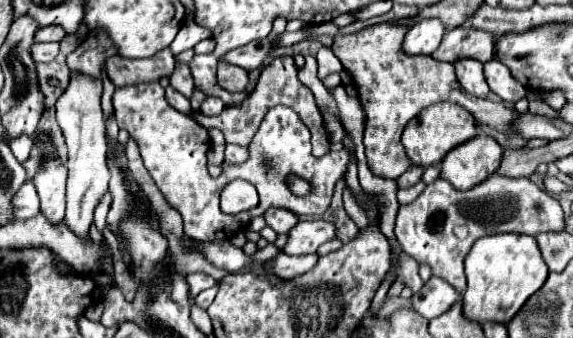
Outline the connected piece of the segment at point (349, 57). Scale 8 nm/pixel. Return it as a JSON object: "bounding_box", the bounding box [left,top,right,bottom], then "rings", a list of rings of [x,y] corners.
{"bounding_box":[332,23,518,179],"rings":[[[380,23],[366,27],[354,35],[336,37],[332,51],[340,59],[342,67],[350,73],[352,83],[358,91],[358,101],[366,115],[366,131],[364,131],[364,145],[366,145],[366,157],[368,167],[374,175],[384,179],[398,179],[412,163],[404,151],[404,145],[400,141],[402,131],[410,119],[414,119],[424,107],[450,101],[466,107],[476,121],[486,123],[502,133],[514,135],[510,131],[510,119],[518,115],[514,107],[508,107],[506,103],[492,103],[488,99],[472,97],[462,89],[462,85],[456,79],[454,65],[436,61],[432,57],[410,57],[406,55],[402,47],[402,39],[406,35],[408,27],[400,27],[394,23]]]}

